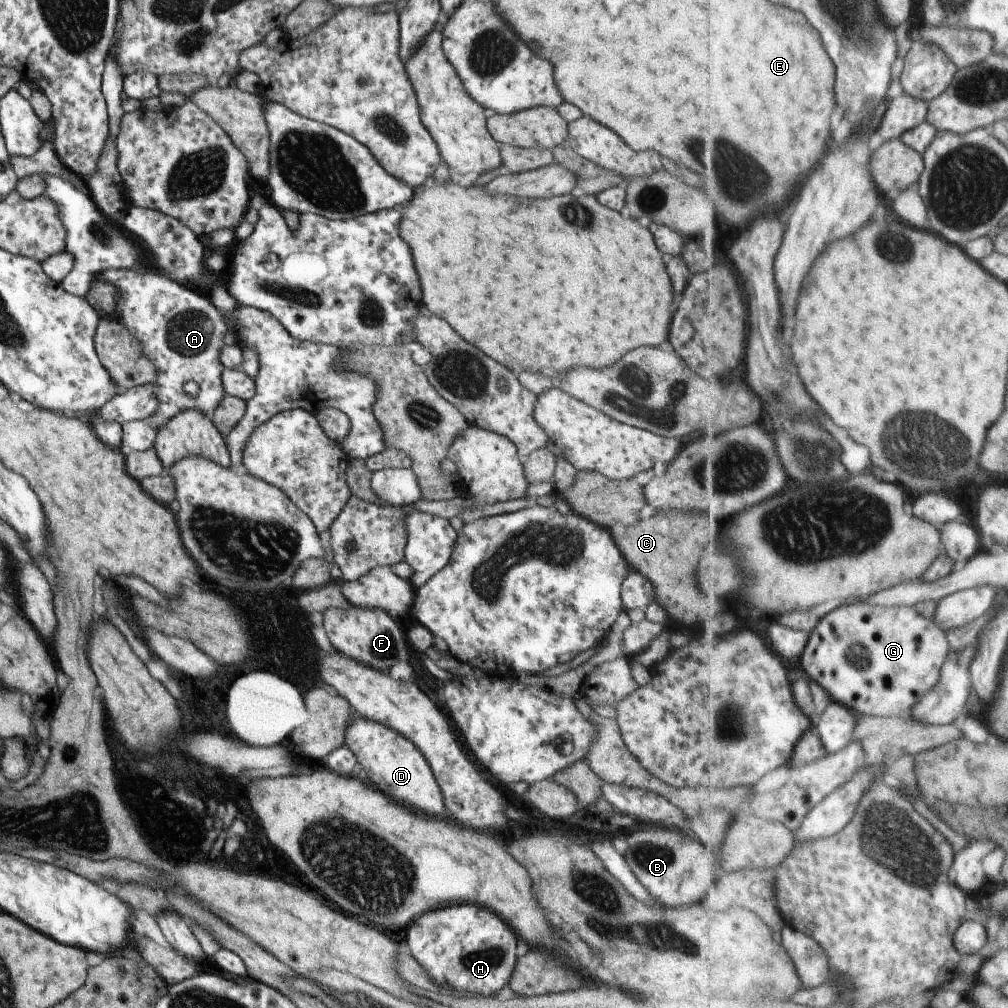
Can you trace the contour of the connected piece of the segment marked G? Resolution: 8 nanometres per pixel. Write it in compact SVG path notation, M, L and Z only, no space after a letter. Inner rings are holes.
M857 602L851 604L851 606L841 606L833 612L829 612L821 622L819 626L815 628L815 632L810 634L810 639L803 653L803 670L802 673L806 674L810 678L815 678L815 682L819 682L821 686L828 690L831 698L834 702L839 704L845 704L847 708L851 708L856 714L869 715L872 717L889 717L894 719L911 719L913 716L913 706L919 702L921 696L929 693L929 690L935 688L937 682L939 682L942 668L944 667L945 661L949 656L949 640L947 640L947 633L943 632L933 619L929 619L925 616L917 607L886 607L886 606L871 606L871 604L861 604ZM857 646L863 646L868 651L868 664L867 666L857 666L853 663L853 648Z

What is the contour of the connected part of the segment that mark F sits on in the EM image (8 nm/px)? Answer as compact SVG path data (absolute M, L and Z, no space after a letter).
M352 605L345 609L327 608L322 612L322 624L334 650L359 664L365 664L373 670L388 674L389 668L397 662L407 662L410 647L405 633L384 610Z

